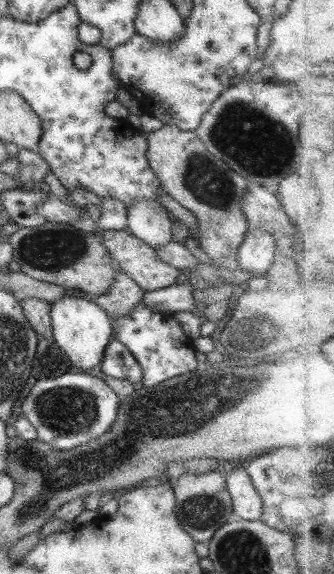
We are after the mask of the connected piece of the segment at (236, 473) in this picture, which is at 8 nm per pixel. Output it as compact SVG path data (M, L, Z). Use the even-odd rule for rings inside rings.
M236 463L236 468L226 475L227 488L232 496L232 507L243 520L260 520L263 501L252 483L244 463Z

